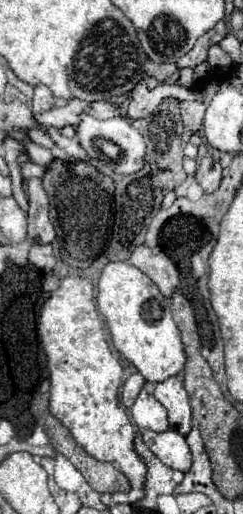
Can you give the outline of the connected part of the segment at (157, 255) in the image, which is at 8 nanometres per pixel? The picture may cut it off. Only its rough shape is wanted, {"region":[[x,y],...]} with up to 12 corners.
{"region":[[144,244],[132,250],[130,264],[156,282],[170,298],[180,284],[174,262]]}

